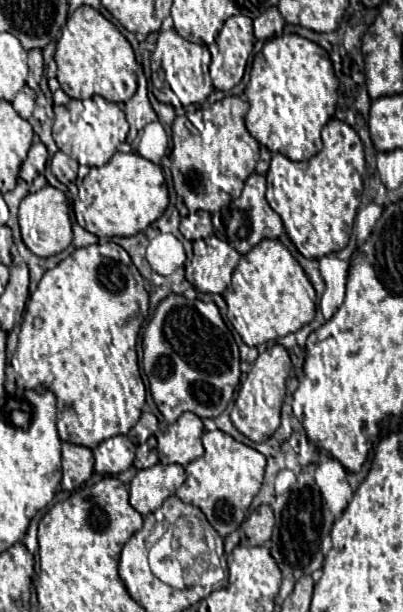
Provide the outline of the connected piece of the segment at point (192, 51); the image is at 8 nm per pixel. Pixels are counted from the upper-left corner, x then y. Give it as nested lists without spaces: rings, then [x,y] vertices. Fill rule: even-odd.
[[[169,29],[169,31],[161,31],[161,33],[159,33],[159,37],[157,37],[157,45],[155,45],[155,51],[151,53],[150,64],[151,64],[152,92],[153,92],[153,73],[159,73],[159,77],[163,77],[163,83],[167,83],[167,87],[169,87],[169,91],[171,91],[171,95],[173,95],[173,97],[171,97],[171,101],[173,101],[173,103],[165,104],[172,105],[175,109],[175,113],[177,116],[185,115],[186,110],[184,107],[187,107],[187,105],[191,104],[203,103],[203,101],[205,101],[209,94],[214,90],[212,80],[209,74],[210,63],[211,54],[206,45],[191,43],[191,41],[187,41],[187,39],[179,37],[179,33],[177,33],[175,29]]]

